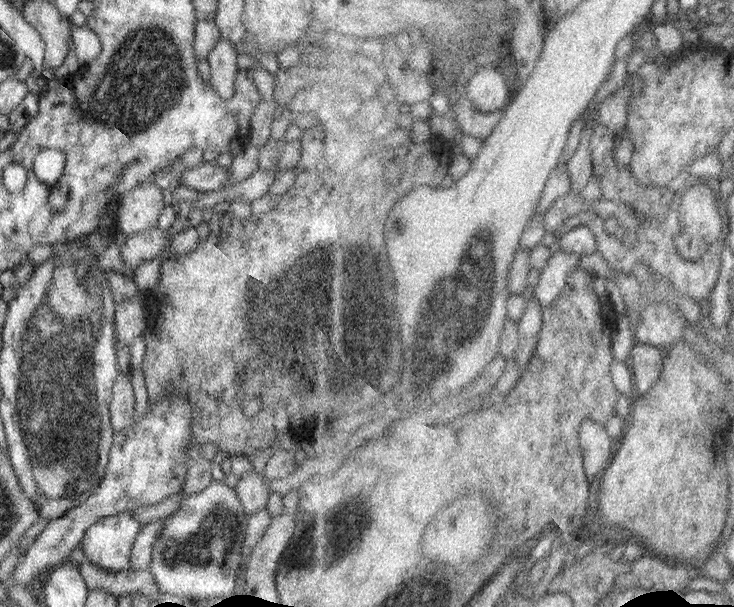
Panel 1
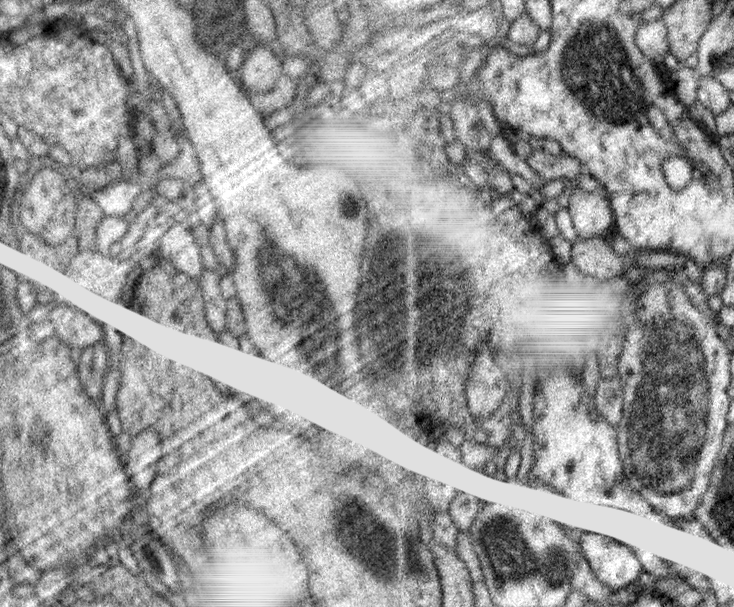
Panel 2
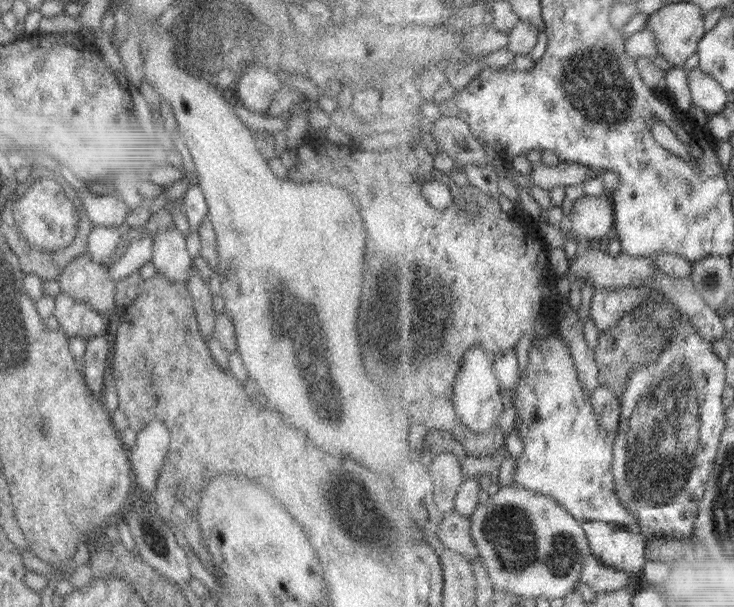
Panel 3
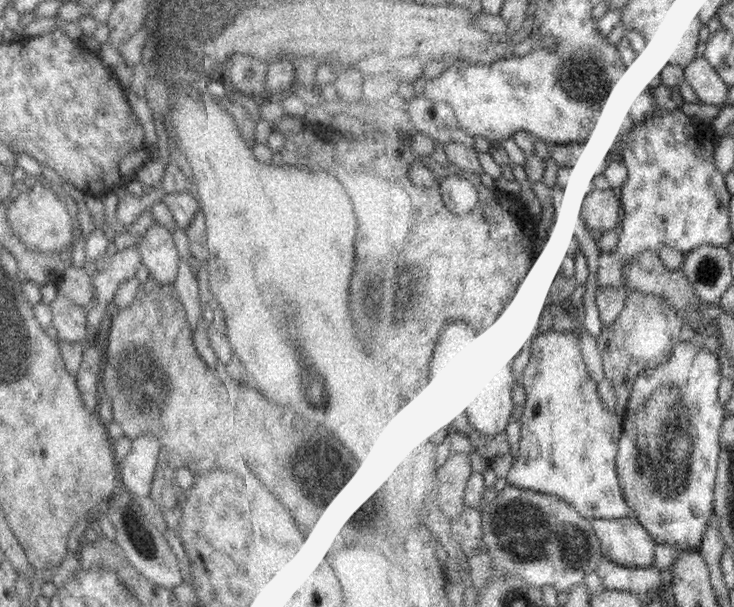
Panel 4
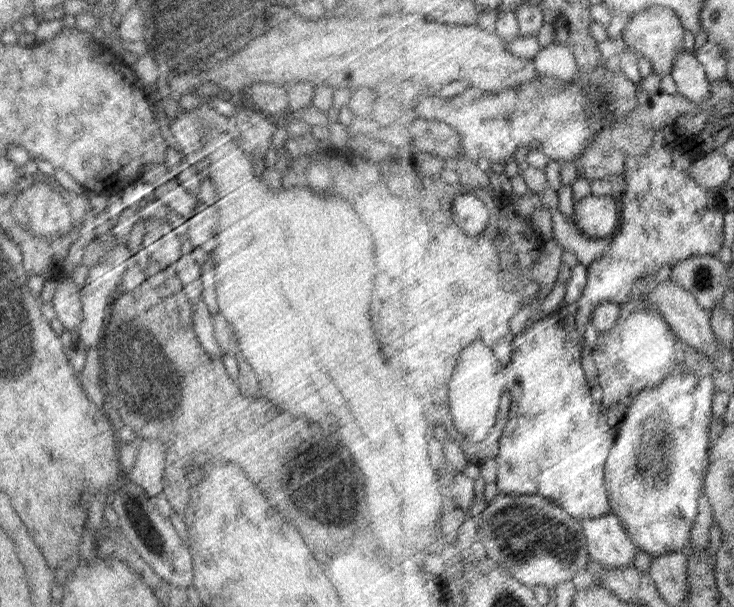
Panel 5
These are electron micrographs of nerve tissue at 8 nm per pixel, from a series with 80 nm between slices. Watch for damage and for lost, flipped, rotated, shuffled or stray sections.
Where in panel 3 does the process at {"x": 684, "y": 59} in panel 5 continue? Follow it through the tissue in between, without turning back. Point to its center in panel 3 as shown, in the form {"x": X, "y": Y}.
{"x": 706, "y": 92}

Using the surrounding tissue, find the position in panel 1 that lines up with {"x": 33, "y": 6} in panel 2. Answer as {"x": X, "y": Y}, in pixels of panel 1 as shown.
{"x": 713, "y": 25}

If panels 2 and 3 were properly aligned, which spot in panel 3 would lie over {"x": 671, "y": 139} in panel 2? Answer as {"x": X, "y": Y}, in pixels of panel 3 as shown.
{"x": 670, "y": 141}

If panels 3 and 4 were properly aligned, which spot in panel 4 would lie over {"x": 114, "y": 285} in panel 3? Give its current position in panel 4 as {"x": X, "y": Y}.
{"x": 110, "y": 292}

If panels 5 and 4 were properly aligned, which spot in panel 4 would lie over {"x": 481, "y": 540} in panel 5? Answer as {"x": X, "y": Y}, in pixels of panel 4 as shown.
{"x": 486, "y": 534}

